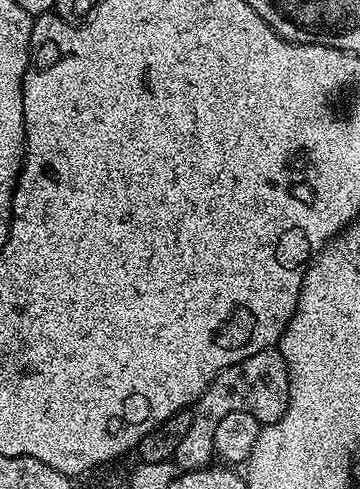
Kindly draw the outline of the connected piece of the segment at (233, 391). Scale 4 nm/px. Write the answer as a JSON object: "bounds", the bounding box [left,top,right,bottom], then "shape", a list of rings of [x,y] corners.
{"bounds":[175,346,289,471],"shape":[[[276,346],[255,353],[255,357],[247,357],[247,361],[239,361],[211,381],[211,385],[193,404],[191,410],[191,429],[183,436],[175,456],[175,463],[181,471],[198,471],[214,462],[213,430],[227,413],[232,411],[252,411],[262,413],[268,407],[284,409],[289,404],[289,374],[280,350]]]}

